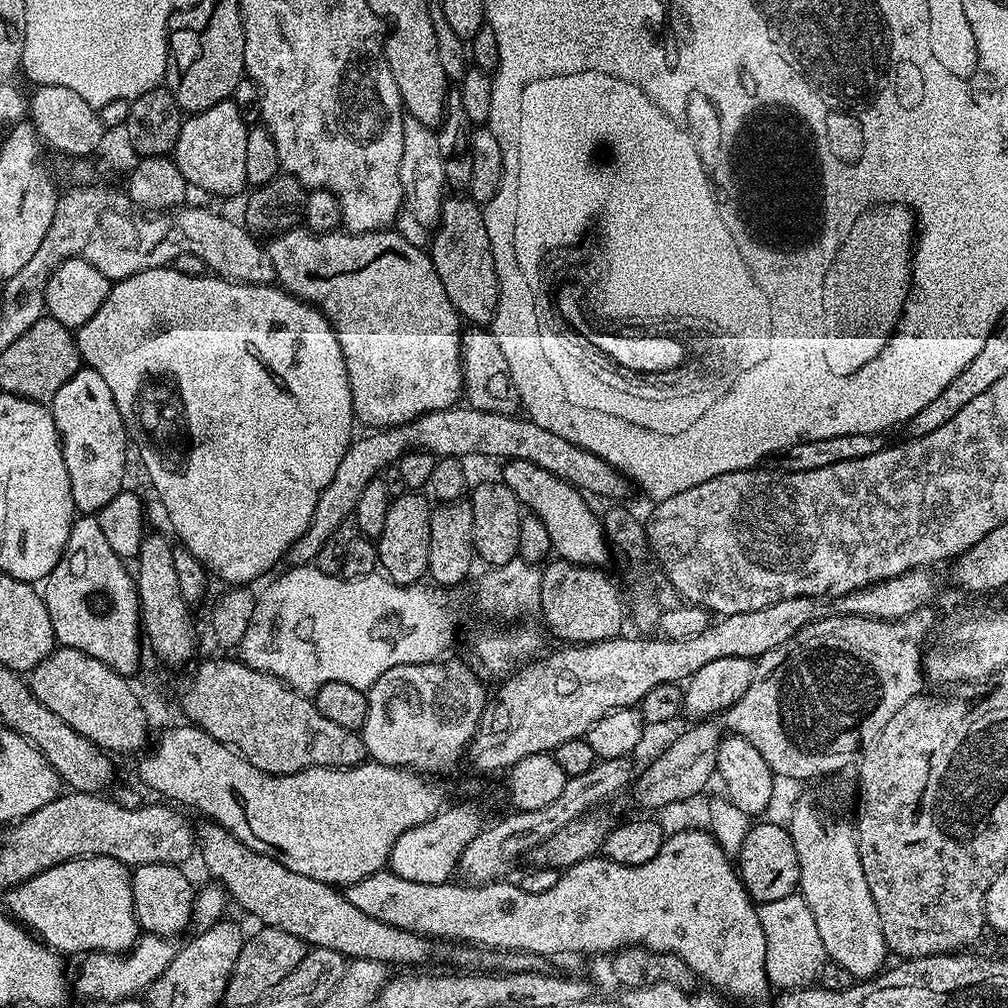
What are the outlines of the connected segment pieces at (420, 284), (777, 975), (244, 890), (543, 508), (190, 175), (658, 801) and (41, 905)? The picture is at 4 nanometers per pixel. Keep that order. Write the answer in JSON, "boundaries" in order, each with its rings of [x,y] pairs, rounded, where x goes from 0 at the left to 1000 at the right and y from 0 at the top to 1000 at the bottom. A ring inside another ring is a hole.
{"boundaries":[[[[295,224],[286,230],[275,230],[264,242],[268,252],[268,260],[272,260],[274,278],[277,285],[289,294],[303,298],[311,306],[317,307],[321,314],[329,321],[333,328],[335,343],[339,343],[339,355],[343,359],[343,371],[347,379],[349,392],[349,408],[352,416],[361,421],[369,421],[370,426],[380,427],[391,425],[394,421],[404,421],[414,413],[423,409],[434,409],[439,405],[449,404],[457,396],[460,388],[460,368],[456,365],[456,335],[458,332],[457,314],[451,304],[442,296],[442,287],[438,284],[438,276],[435,276],[435,268],[431,268],[428,253],[415,244],[407,244],[393,228],[378,228],[376,230],[347,230],[344,228],[330,228],[327,230],[307,230],[305,225]]],[[[787,887],[772,891],[772,895],[753,898],[756,927],[760,929],[760,966],[762,975],[770,982],[800,980],[817,963],[819,949],[812,919],[808,919],[808,907],[800,899],[797,889]]],[[[202,815],[202,818],[197,818],[196,849],[202,852],[202,861],[210,868],[209,872],[217,877],[233,896],[235,893],[252,912],[258,913],[254,915],[268,921],[284,923],[284,927],[292,927],[292,931],[302,934],[303,938],[331,942],[349,952],[374,952],[386,958],[421,956],[425,952],[426,930],[392,921],[383,915],[375,915],[375,911],[367,911],[367,907],[359,907],[359,903],[350,899],[336,880],[304,871],[304,867],[292,867],[292,863],[284,863],[280,855],[256,843],[248,843],[248,839],[232,831],[232,827],[228,827],[218,817]]],[[[506,456],[499,463],[499,480],[512,491],[514,498],[527,511],[538,514],[542,527],[546,529],[548,547],[555,555],[564,556],[570,560],[598,561],[603,546],[605,548],[605,540],[601,535],[596,513],[592,509],[587,509],[580,489],[558,474],[546,470],[546,466],[538,466],[538,462],[530,462],[530,458]]],[[[228,97],[199,111],[189,112],[179,126],[173,152],[177,169],[181,169],[181,177],[185,177],[187,184],[193,189],[195,187],[196,189],[207,190],[210,194],[234,194],[238,189],[241,191],[247,186],[244,177],[244,133],[247,126],[240,117],[236,105]]],[[[706,712],[699,713],[697,716],[690,716],[688,722],[683,722],[639,767],[630,771],[626,779],[627,794],[635,802],[663,802],[666,798],[671,798],[674,794],[683,794],[686,790],[690,790],[702,777],[705,776],[706,770],[711,769],[710,753],[712,752],[712,740],[716,733],[716,725],[710,719],[711,715]]],[[[86,849],[80,853],[66,853],[50,863],[42,863],[34,871],[22,875],[17,881],[3,886],[7,904],[12,906],[39,932],[61,946],[67,944],[126,944],[140,928],[139,916],[135,914],[131,867],[128,858],[104,849]]]]}

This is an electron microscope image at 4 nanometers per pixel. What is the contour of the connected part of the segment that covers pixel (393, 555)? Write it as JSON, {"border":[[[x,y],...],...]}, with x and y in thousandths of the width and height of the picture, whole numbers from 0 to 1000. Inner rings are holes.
{"border":[[[403,486],[398,492],[392,493],[383,506],[383,518],[379,530],[373,536],[373,548],[377,551],[376,563],[380,570],[393,579],[417,579],[425,571],[427,558],[427,514],[430,501],[424,491],[413,486]]]}

